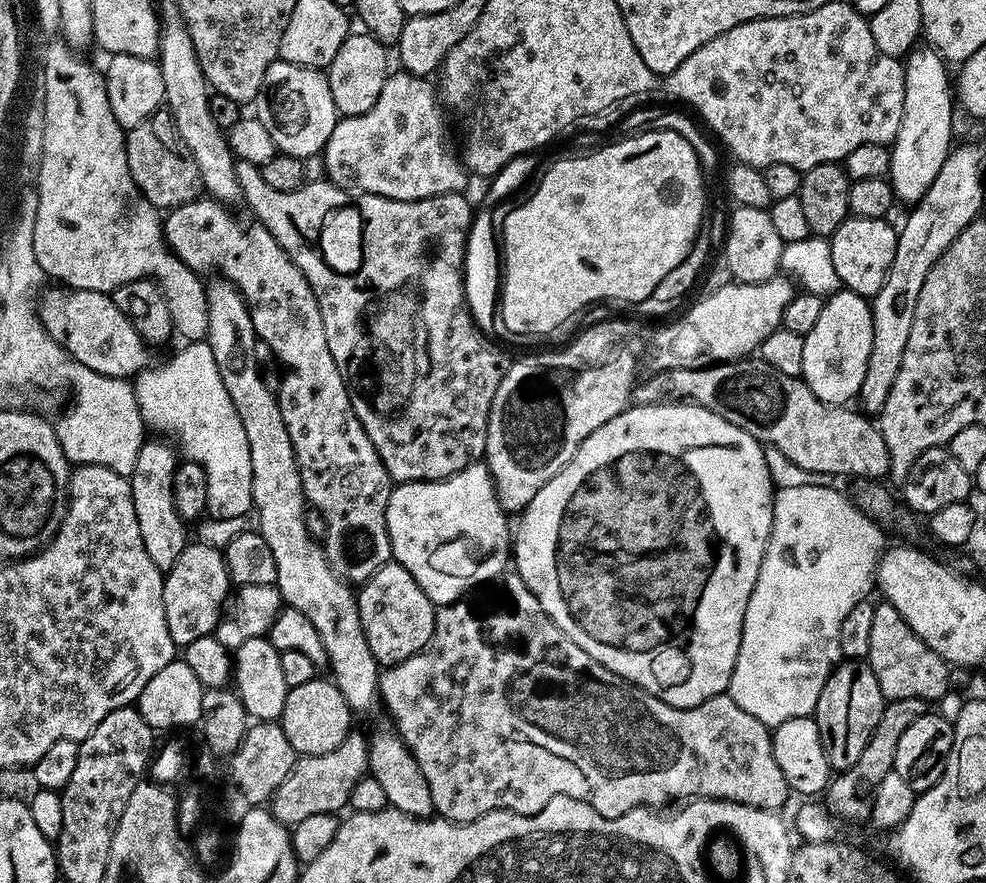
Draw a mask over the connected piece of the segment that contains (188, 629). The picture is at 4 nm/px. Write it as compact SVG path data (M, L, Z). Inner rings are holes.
M185 543L182 554L178 554L174 566L166 569L164 589L162 590L162 606L166 610L166 630L170 630L172 641L178 646L186 646L190 642L198 642L198 638L213 635L229 599L230 581L223 551L209 544Z

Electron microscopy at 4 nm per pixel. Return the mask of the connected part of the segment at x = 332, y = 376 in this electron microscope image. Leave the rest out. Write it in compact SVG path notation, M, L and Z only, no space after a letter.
M201 198L189 204L183 204L182 206L171 209L162 220L164 242L168 245L171 252L173 252L191 272L204 274L207 268L221 268L221 270L225 272L221 273L239 288L242 298L248 307L250 318L254 322L257 341L266 346L270 346L270 350L272 351L277 365L282 369L280 386L278 389L278 399L280 402L280 409L282 410L282 422L286 422L286 434L290 434L290 446L294 446L294 458L298 462L298 474L302 478L302 490L304 491L305 501L307 501L313 509L319 511L322 518L325 520L322 547L328 559L328 564L334 570L334 574L338 574L343 580L347 580L349 585L359 586L363 584L364 581L369 580L383 564L387 564L392 560L390 534L386 530L386 506L390 502L390 494L394 487L394 481L388 476L386 466L382 466L382 458L378 458L378 450L374 450L374 442L370 442L370 438L366 434L362 422L358 422L358 414L354 414L354 406L352 405L354 397L350 391L350 385L347 379L338 370L338 362L334 362L334 354L330 354L330 345L326 343L326 326L322 326L322 310L318 306L318 298L314 298L314 290L310 286L310 282L306 282L302 270L298 270L298 266L285 254L282 250L282 246L278 246L274 234L270 234L270 230L266 230L266 226L262 226L258 222L253 222L251 219L248 219L249 221L239 220L228 208L231 207L225 206L221 201L211 198Z

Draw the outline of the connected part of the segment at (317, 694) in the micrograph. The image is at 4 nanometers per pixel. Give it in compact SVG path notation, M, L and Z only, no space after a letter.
M317 678L288 690L286 706L282 706L278 723L282 730L286 730L290 746L294 746L300 756L317 756L330 754L330 750L338 750L338 746L342 746L348 733L353 731L352 716L353 709L349 708L336 683L328 678Z

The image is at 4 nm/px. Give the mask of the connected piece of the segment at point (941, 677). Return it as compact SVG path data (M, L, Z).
M886 602L876 604L874 618L870 623L874 627L870 629L870 650L866 663L874 670L878 686L882 686L885 701L922 698L929 702L939 702L950 690L948 661L934 654L934 650L930 650L930 646L926 646L926 642L922 642L914 630L910 630L906 618L902 618L902 614L898 614L898 610Z

